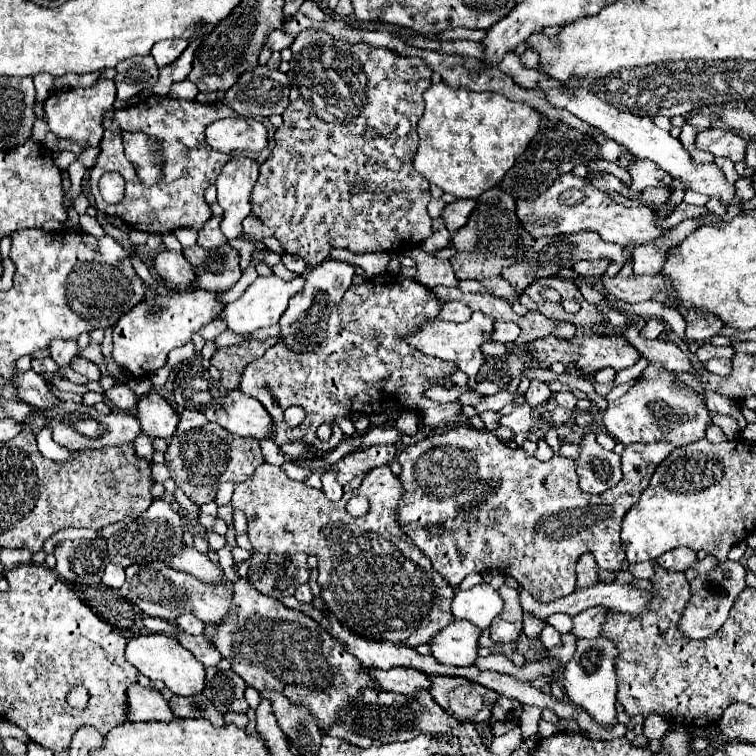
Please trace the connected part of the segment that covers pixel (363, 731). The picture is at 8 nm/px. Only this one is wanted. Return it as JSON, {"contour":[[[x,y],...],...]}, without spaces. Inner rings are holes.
{"contour":[[[361,689],[361,699],[353,699],[347,707],[339,709],[337,721],[323,729],[323,733],[331,737],[339,737],[357,747],[371,747],[371,745],[387,745],[387,743],[403,743],[417,735],[441,735],[449,733],[451,715],[433,701],[429,691],[421,689],[417,699],[407,699],[399,693],[391,691],[377,691],[377,689]]]}

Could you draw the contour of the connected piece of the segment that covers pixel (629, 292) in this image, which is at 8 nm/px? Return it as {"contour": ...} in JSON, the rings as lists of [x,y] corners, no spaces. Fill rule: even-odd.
{"contour":[[[631,275],[631,277],[601,277],[605,291],[619,301],[625,303],[641,303],[651,299],[659,289],[667,289],[667,279],[659,279],[659,275]]]}

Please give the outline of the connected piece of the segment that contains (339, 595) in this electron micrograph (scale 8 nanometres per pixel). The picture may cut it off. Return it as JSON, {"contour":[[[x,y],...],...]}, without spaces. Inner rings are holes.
{"contour":[[[263,463],[253,473],[251,479],[237,483],[237,489],[233,493],[231,505],[233,509],[241,509],[247,515],[249,521],[249,541],[253,551],[262,554],[295,554],[306,553],[315,555],[319,563],[319,587],[321,587],[321,599],[325,601],[327,609],[337,617],[337,621],[357,633],[359,637],[373,639],[373,641],[391,641],[395,645],[407,645],[417,647],[423,643],[429,643],[439,629],[447,627],[451,617],[451,601],[453,601],[453,587],[433,569],[431,561],[419,551],[419,547],[413,545],[411,537],[403,533],[399,521],[397,521],[397,509],[399,501],[403,499],[403,483],[399,475],[391,471],[389,465],[377,467],[367,473],[363,483],[345,493],[337,503],[329,501],[323,491],[313,489],[301,481],[293,481],[281,471],[281,467]],[[353,495],[365,495],[369,499],[369,511],[367,515],[353,519],[345,503]],[[271,521],[283,521],[279,525],[271,525]]]}

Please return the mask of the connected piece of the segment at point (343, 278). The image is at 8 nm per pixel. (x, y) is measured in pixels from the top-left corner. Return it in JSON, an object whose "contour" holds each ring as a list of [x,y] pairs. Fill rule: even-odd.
{"contour":[[[325,259],[323,263],[315,265],[307,277],[305,277],[305,287],[291,297],[287,311],[283,313],[279,325],[281,325],[281,337],[285,339],[289,349],[295,351],[311,351],[317,341],[321,341],[321,337],[325,335],[327,329],[327,317],[333,309],[335,303],[341,301],[341,297],[345,295],[345,291],[351,287],[351,279],[355,275],[355,267],[343,261],[333,261],[333,259]]]}

